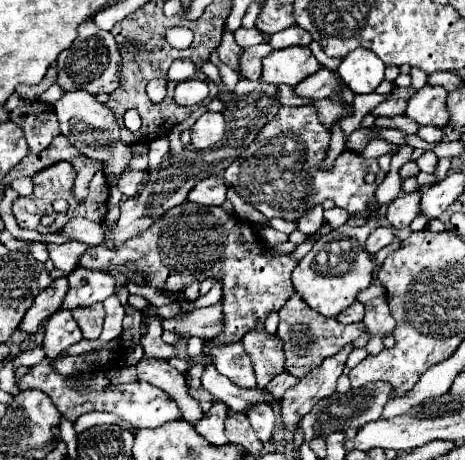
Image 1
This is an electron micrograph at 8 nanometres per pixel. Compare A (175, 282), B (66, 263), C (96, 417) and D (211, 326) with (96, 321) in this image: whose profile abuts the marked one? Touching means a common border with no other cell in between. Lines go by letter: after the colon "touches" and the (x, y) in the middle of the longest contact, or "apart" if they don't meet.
A: apart
B: apart
C: apart
D: apart

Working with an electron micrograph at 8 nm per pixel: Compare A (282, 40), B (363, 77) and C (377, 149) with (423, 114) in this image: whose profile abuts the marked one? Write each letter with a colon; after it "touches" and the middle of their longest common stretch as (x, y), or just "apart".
A: apart
B: apart
C: apart

